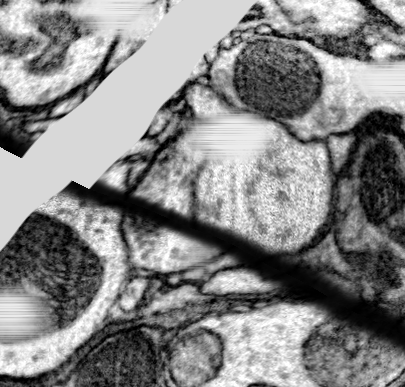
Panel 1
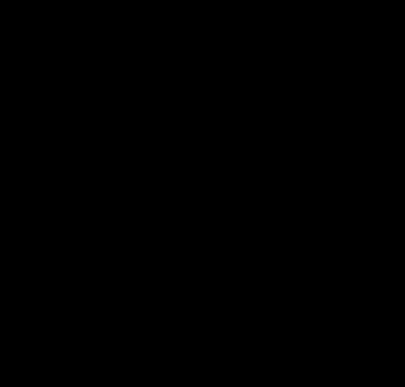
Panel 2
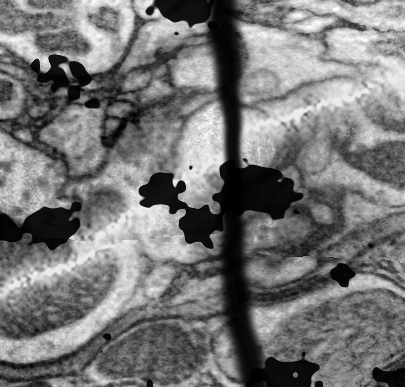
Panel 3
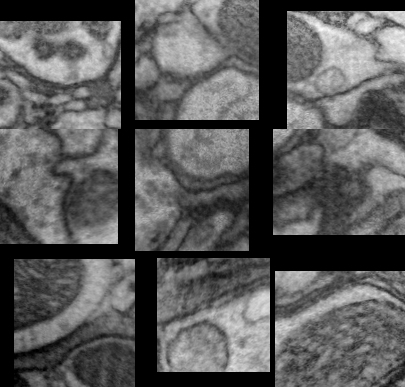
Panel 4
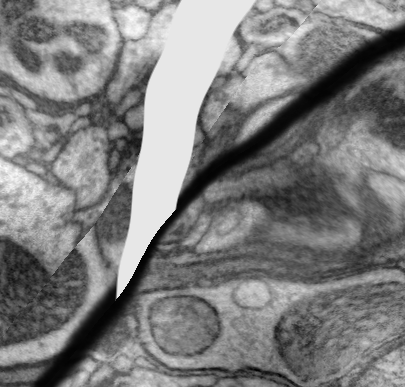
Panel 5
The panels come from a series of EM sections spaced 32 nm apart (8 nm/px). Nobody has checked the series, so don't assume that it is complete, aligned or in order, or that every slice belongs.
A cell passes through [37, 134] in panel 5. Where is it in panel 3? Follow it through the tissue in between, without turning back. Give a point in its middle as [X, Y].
[37, 109]

